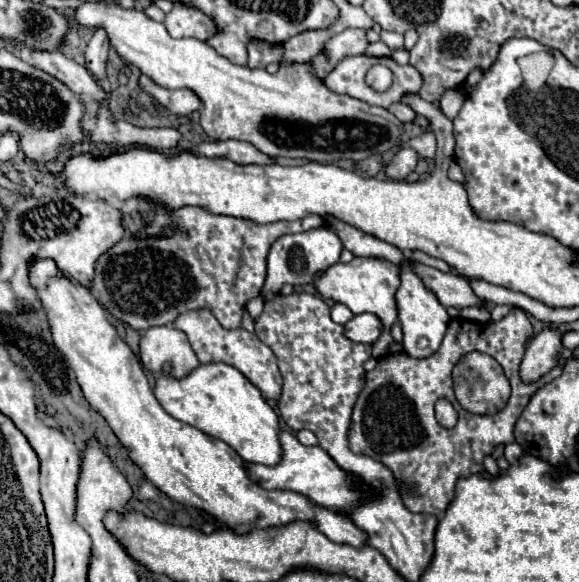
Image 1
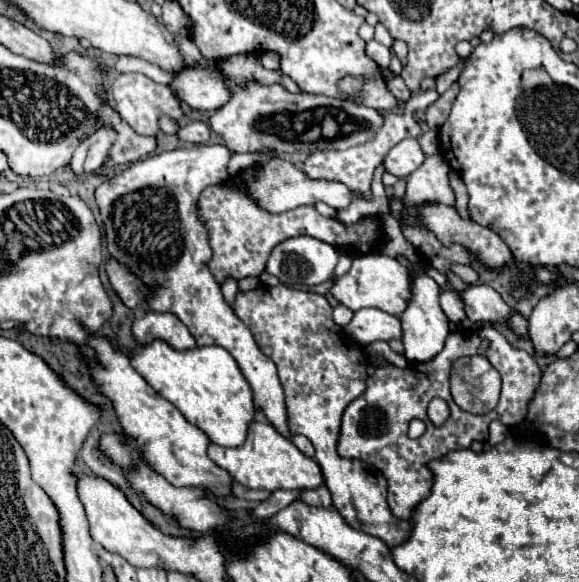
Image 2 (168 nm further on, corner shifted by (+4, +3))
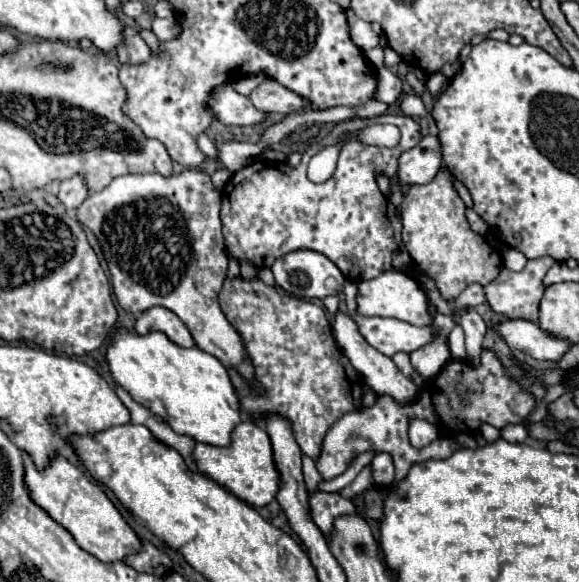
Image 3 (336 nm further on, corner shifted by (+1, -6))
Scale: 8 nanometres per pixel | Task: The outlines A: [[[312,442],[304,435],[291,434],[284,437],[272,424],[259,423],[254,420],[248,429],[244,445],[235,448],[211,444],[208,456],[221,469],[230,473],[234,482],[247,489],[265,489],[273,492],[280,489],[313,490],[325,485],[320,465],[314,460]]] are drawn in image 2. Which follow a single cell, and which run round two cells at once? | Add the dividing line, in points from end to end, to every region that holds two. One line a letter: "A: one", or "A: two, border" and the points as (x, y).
A: two, border (291, 438), (305, 454), (312, 457)

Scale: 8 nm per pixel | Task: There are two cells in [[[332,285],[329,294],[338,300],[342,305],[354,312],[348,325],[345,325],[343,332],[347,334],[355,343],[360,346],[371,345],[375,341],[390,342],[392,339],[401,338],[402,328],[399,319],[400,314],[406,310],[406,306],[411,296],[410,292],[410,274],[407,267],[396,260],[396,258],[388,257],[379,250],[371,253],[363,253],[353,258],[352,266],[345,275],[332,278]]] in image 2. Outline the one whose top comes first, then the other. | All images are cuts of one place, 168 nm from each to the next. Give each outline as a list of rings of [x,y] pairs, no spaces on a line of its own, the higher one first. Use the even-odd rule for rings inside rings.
[[[374,250],[371,253],[363,253],[353,258],[352,266],[345,275],[332,278],[332,285],[329,294],[338,300],[342,305],[348,307],[352,312],[356,312],[364,308],[376,308],[380,311],[390,313],[390,315],[400,316],[405,310],[411,296],[410,292],[410,274],[407,267],[396,260],[396,258],[388,257],[379,250]]]
[[[372,307],[354,312],[343,332],[360,346],[371,345],[375,341],[390,342],[402,336],[399,316]]]

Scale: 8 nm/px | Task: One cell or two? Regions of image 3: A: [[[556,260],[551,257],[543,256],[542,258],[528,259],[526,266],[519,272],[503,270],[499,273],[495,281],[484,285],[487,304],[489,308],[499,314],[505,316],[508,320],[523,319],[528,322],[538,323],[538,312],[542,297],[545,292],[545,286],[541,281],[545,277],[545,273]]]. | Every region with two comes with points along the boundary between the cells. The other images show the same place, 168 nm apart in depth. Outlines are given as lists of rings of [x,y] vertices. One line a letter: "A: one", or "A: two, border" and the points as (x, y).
A: one

